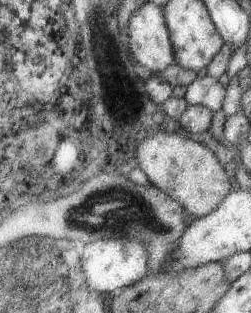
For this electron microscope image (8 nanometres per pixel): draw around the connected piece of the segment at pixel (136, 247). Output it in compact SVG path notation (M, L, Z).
M123 237L111 239L99 239L86 244L85 253L81 256L81 263L87 277L86 285L95 291L96 296L103 297L107 293L111 296L119 292L119 289L135 285L137 281L143 281L147 275L153 273L149 269L149 249L145 243L137 239L123 239Z

